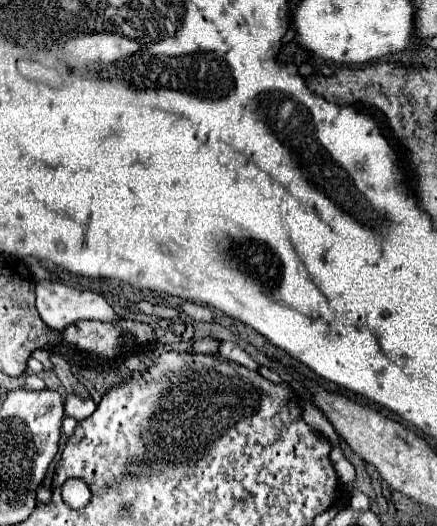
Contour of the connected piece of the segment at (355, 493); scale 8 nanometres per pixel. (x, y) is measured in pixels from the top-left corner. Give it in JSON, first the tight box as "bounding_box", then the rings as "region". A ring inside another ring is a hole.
{"bounding_box":[350,490,370,510],"region":[[[352,490],[350,492],[350,506],[354,510],[368,510],[370,508],[370,502],[368,502],[368,496],[360,490]]]}

